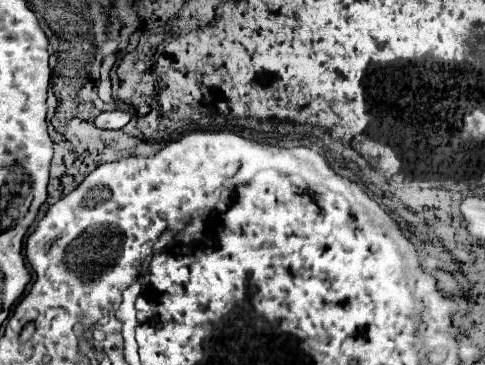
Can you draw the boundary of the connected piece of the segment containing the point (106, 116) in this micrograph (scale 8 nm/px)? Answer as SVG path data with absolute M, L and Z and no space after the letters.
M113 110L113 112L101 112L95 118L95 126L103 130L119 130L131 120L131 114L125 110Z

